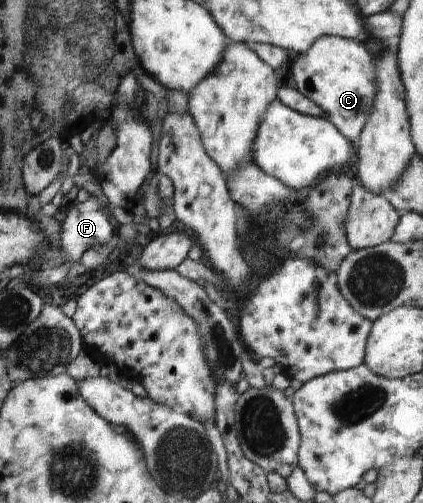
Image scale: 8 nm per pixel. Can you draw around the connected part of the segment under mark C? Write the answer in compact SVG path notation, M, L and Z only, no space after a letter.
M323 36L311 49L300 53L290 67L291 84L323 109L327 119L344 136L358 141L375 97L375 68L371 46L339 36Z

